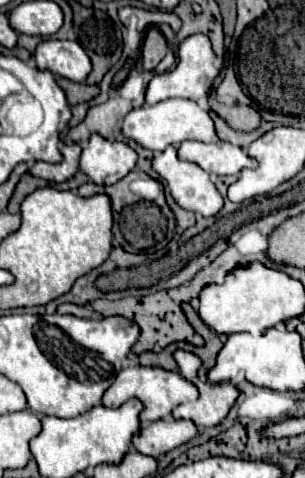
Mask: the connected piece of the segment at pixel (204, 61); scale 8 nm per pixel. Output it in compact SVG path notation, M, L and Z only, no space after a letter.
M191 35L191 37L187 37L179 45L177 59L179 59L179 63L177 63L177 67L173 71L155 75L149 81L147 95L145 95L145 101L149 105L155 105L155 103L159 103L163 99L169 99L169 97L183 97L183 99L191 99L191 101L199 101L199 99L207 97L215 77L219 75L219 69L215 67L215 53L211 49L209 37L205 37L205 35Z

